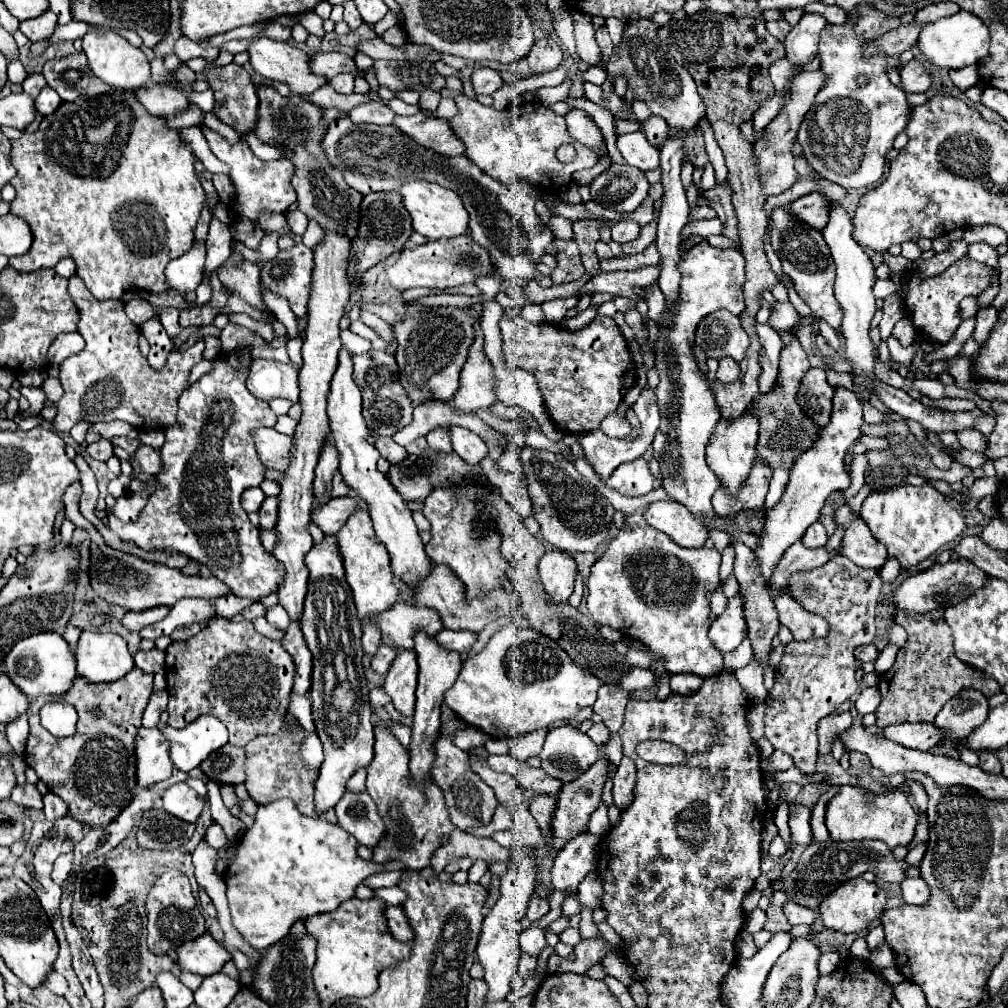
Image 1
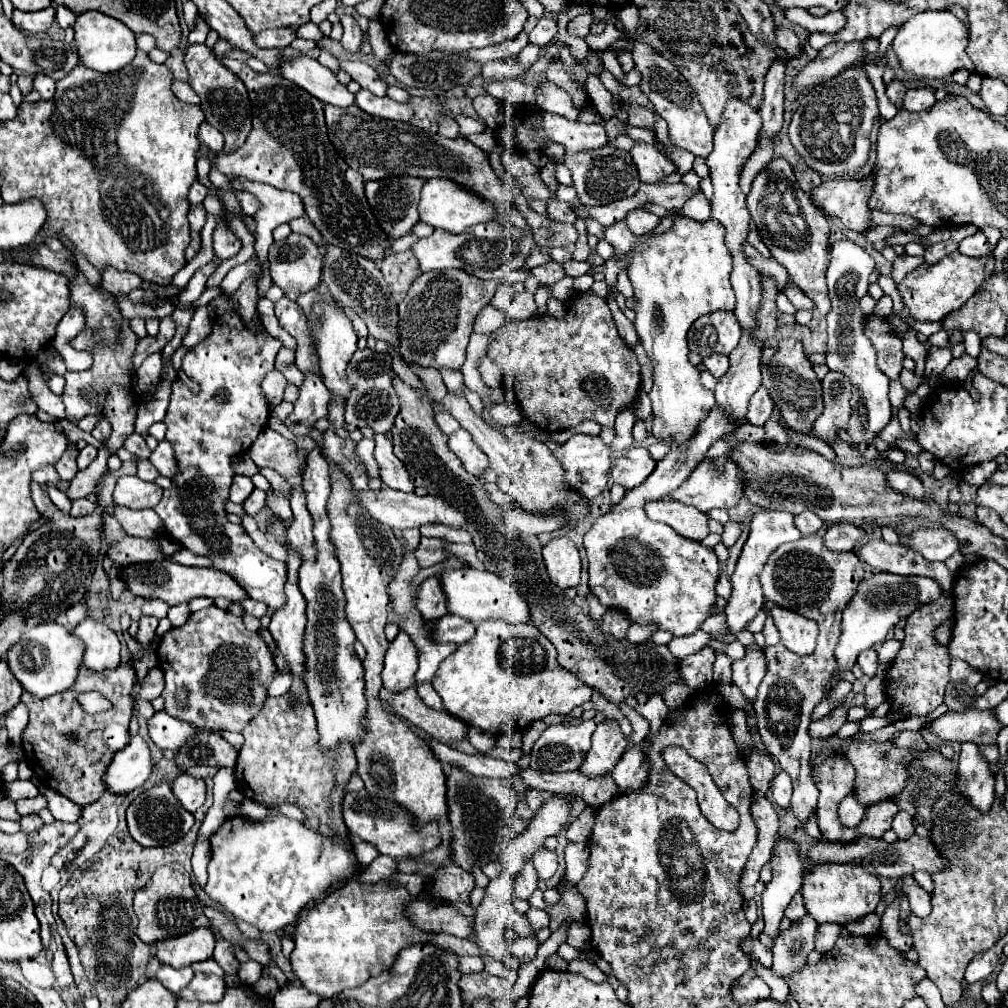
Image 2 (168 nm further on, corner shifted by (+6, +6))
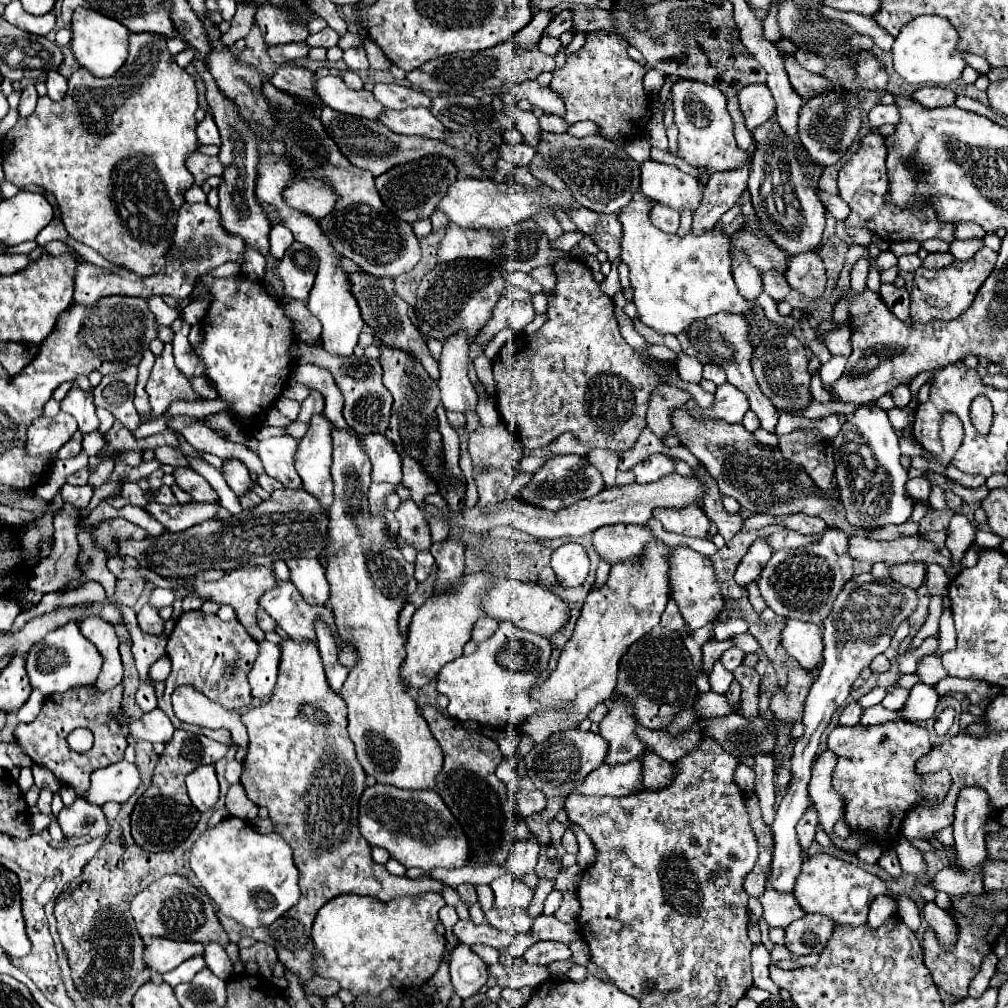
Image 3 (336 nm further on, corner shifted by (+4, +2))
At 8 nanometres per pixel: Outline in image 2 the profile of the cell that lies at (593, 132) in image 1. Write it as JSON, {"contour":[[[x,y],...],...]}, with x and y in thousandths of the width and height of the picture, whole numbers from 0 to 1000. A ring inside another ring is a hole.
{"contour":[[[542,80],[536,82],[532,88],[532,104],[542,110],[542,112],[552,112],[558,114],[562,118],[571,120],[573,116],[573,108],[567,104],[567,98],[563,96],[563,92],[560,92],[560,88],[556,88],[554,84]]]}

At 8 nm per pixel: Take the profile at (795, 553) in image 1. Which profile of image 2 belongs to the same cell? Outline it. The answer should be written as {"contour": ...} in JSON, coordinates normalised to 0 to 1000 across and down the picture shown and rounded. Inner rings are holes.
{"contour":[[[833,517],[833,519],[827,519],[825,523],[821,523],[821,527],[817,531],[817,539],[825,547],[845,547],[847,543],[851,543],[851,539],[855,537],[857,531],[859,531],[859,527],[853,521]]]}

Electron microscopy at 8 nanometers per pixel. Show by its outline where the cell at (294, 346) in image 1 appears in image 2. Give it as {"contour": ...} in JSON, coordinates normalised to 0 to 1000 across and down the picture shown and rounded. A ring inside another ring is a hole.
{"contour":[[[294,362],[284,364],[280,370],[282,370],[282,374],[286,376],[286,380],[288,380],[288,382],[298,384],[298,382],[300,382],[300,378],[302,378],[302,370],[300,370],[300,368],[296,368],[296,366],[294,366]]]}

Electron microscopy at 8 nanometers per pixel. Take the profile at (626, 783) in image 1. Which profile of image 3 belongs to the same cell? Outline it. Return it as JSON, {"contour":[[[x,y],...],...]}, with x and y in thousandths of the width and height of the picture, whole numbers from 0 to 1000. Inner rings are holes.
{"contour":[[[641,745],[635,755],[637,755],[637,781],[639,783],[651,785],[651,783],[659,783],[661,779],[665,779],[669,771],[667,757],[659,755],[649,745]]]}

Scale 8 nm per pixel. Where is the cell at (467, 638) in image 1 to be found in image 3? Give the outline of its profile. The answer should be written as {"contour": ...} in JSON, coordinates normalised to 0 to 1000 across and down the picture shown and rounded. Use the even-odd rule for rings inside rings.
{"contour":[[[476,612],[476,614],[470,618],[470,622],[468,622],[468,628],[466,628],[468,636],[470,636],[470,638],[476,638],[476,636],[484,634],[484,632],[490,628],[492,620],[494,620],[494,616],[488,616],[486,612]]]}

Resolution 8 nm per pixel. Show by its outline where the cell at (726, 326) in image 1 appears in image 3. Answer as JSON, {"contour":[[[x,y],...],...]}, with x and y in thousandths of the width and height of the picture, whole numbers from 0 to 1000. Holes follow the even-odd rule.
{"contour":[[[712,311],[694,318],[688,318],[679,330],[673,332],[673,338],[677,342],[677,348],[685,354],[690,354],[694,360],[708,360],[718,364],[722,378],[732,384],[744,398],[744,406],[752,412],[752,416],[756,418],[756,426],[768,430],[768,424],[772,420],[774,410],[770,410],[770,406],[766,406],[762,394],[758,394],[754,390],[754,384],[750,380],[750,374],[746,370],[744,364],[744,354],[746,350],[742,350],[742,336],[738,334],[738,330],[742,330],[742,318],[738,318],[738,314],[734,313],[724,313],[724,311]]]}

